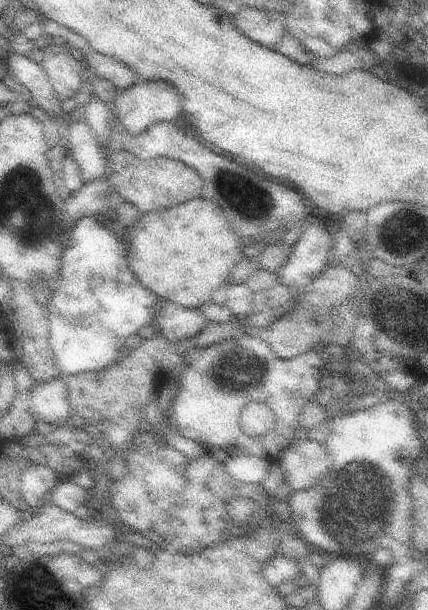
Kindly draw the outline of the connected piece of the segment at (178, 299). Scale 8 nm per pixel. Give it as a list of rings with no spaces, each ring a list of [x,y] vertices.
[[[191,199],[183,205],[171,209],[155,209],[145,213],[127,233],[125,233],[129,251],[127,263],[135,273],[137,281],[147,287],[151,293],[159,297],[159,301],[173,301],[185,309],[201,309],[205,303],[219,299],[221,289],[231,279],[235,265],[243,257],[243,239],[235,233],[235,229],[225,219],[219,205],[209,199]]]

